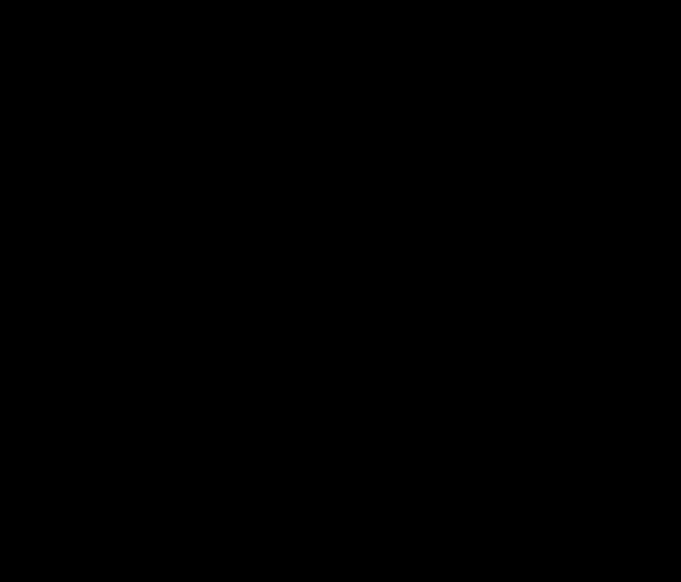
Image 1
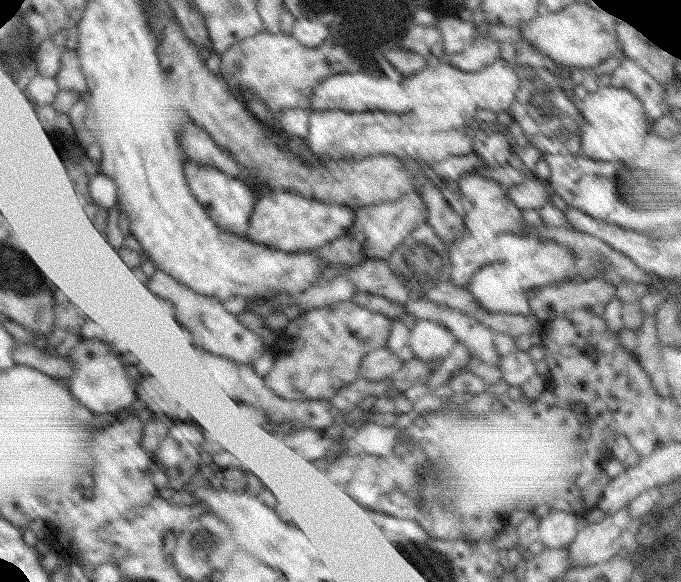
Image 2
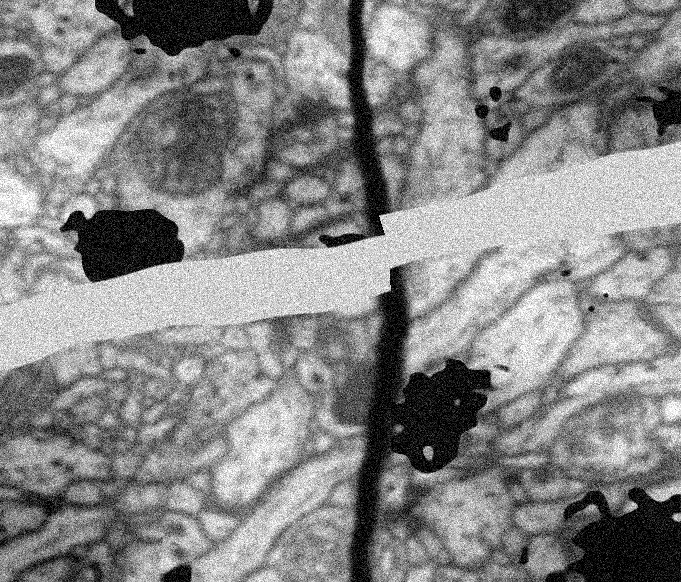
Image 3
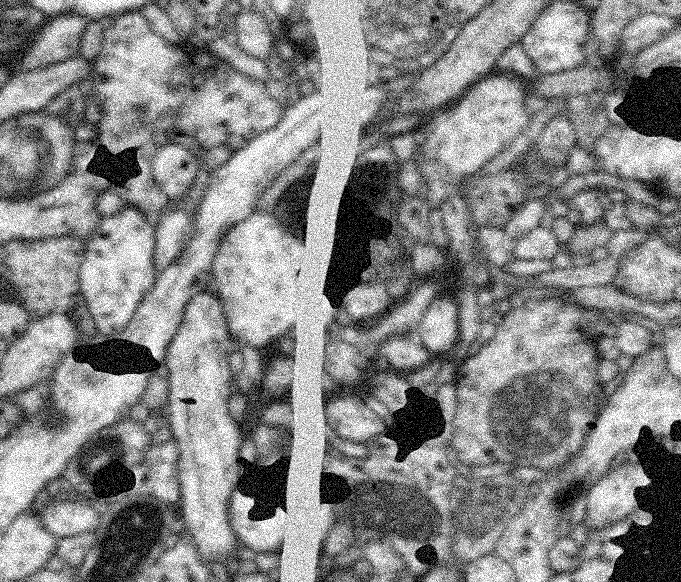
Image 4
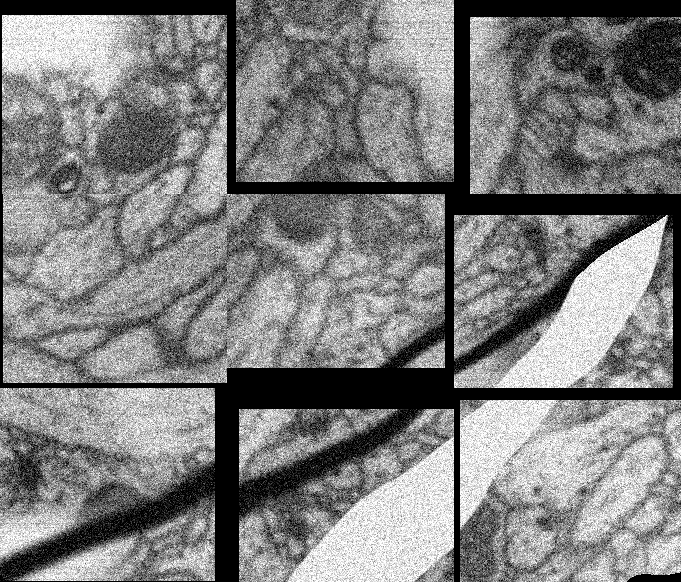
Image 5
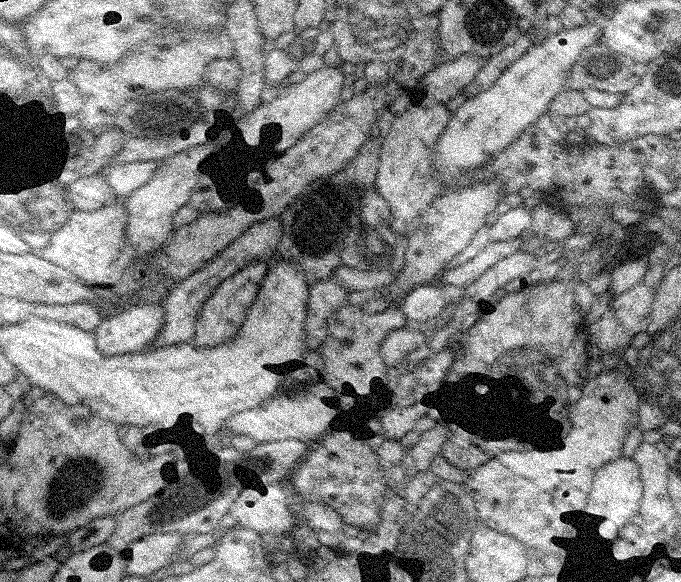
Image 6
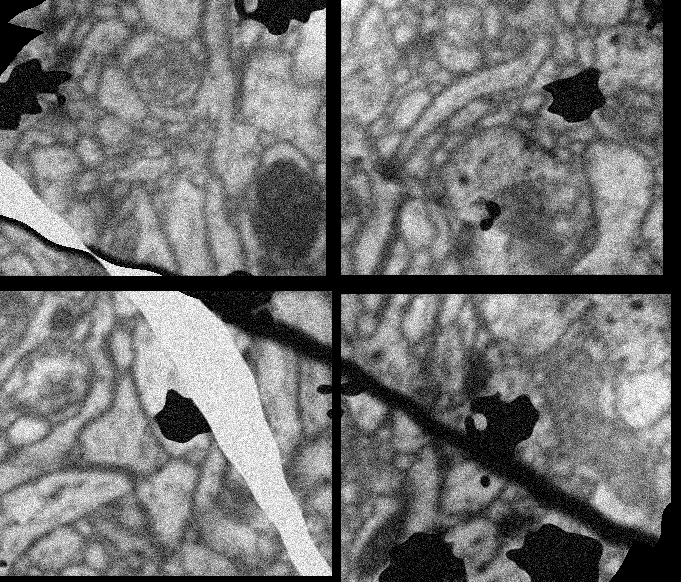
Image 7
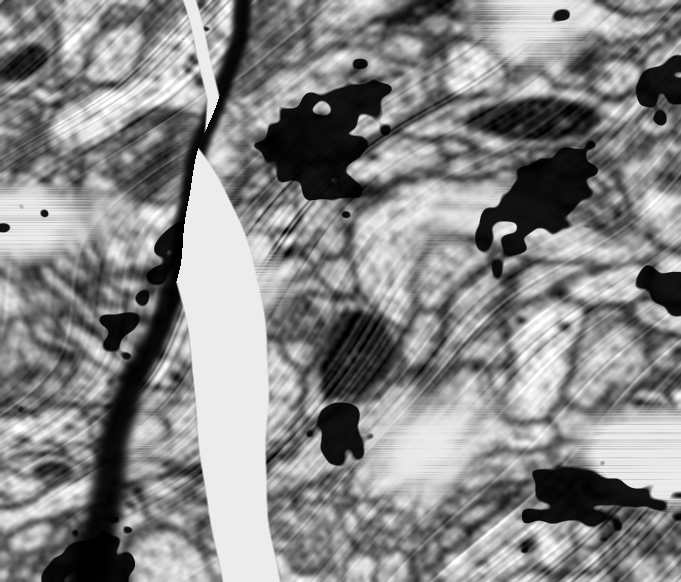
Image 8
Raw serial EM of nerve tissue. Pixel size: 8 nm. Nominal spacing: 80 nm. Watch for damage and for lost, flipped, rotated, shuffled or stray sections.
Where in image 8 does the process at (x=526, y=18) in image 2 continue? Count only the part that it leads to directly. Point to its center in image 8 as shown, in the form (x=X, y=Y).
(x=394, y=568)

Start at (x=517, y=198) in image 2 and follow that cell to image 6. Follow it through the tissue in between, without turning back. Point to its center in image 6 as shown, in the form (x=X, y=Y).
(x=437, y=85)

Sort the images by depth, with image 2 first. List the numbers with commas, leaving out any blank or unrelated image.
2, 5, 6, 8, 7, 3, 4

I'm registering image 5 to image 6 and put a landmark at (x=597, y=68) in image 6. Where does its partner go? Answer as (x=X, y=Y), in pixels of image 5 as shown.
(x=565, y=57)

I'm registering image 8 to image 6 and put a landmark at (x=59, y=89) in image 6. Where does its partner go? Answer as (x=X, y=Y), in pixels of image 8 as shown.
(x=588, y=542)

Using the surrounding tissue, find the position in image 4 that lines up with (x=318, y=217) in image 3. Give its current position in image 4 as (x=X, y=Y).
(x=390, y=321)

